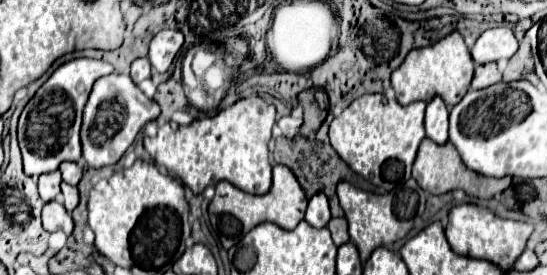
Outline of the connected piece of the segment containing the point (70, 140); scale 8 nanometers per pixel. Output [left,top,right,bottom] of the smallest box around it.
[18,58,112,176]

